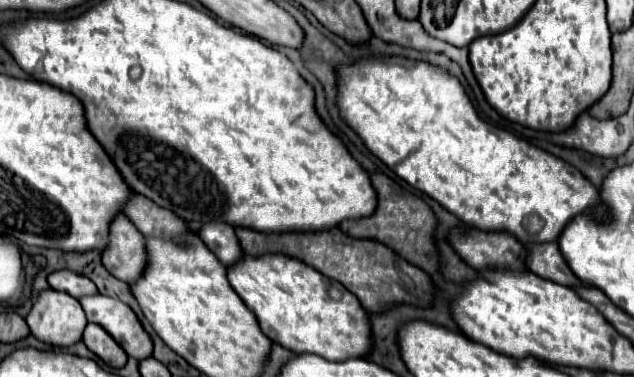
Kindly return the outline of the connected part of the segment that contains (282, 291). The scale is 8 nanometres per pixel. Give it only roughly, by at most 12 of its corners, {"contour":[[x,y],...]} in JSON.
{"contour":[[243,255],[227,279],[293,353],[369,353],[361,303],[299,259]]}

